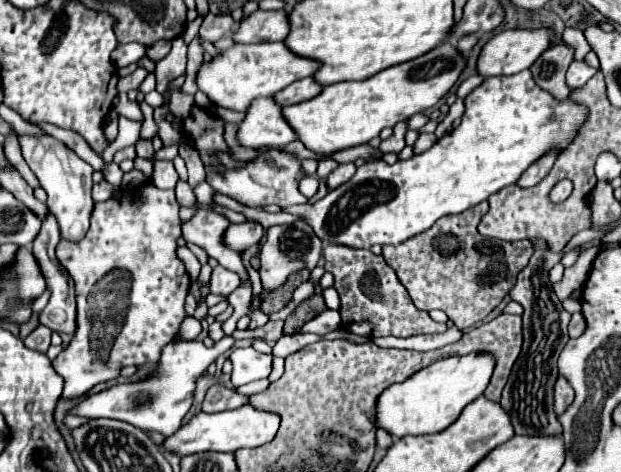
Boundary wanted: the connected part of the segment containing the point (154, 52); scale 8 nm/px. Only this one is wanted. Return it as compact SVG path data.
M156 42L156 44L152 44L150 48L146 48L146 56L152 58L154 62L162 60L168 52L170 52L170 42L160 42L160 44Z

